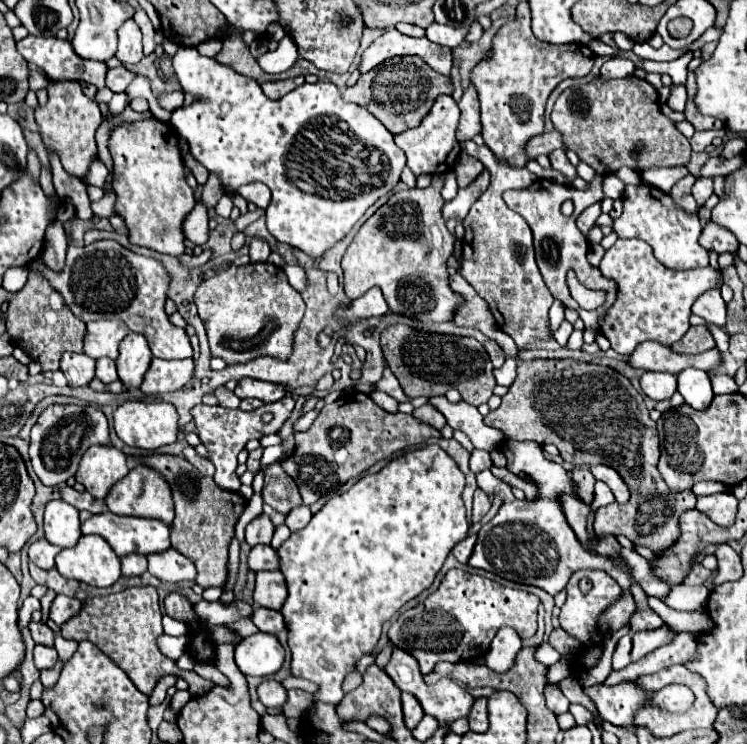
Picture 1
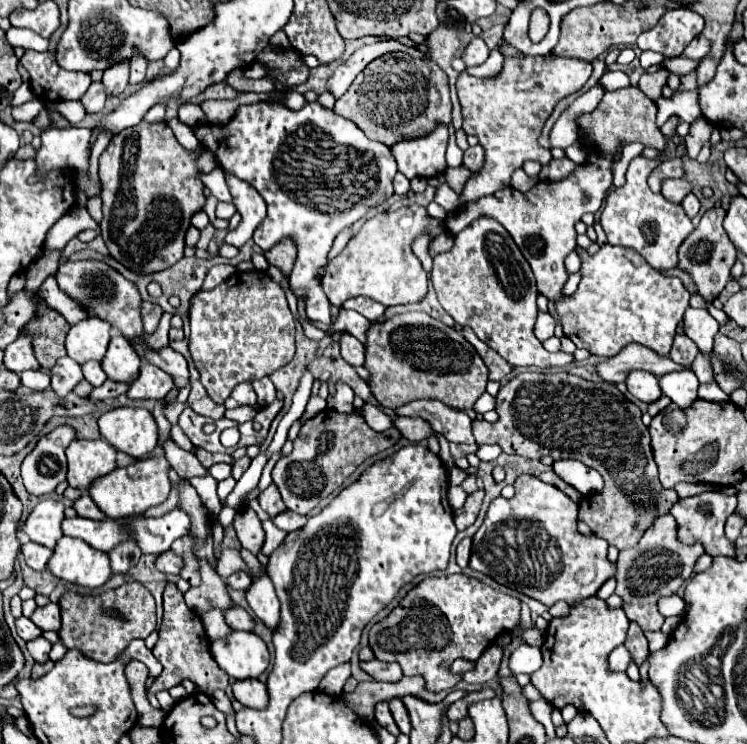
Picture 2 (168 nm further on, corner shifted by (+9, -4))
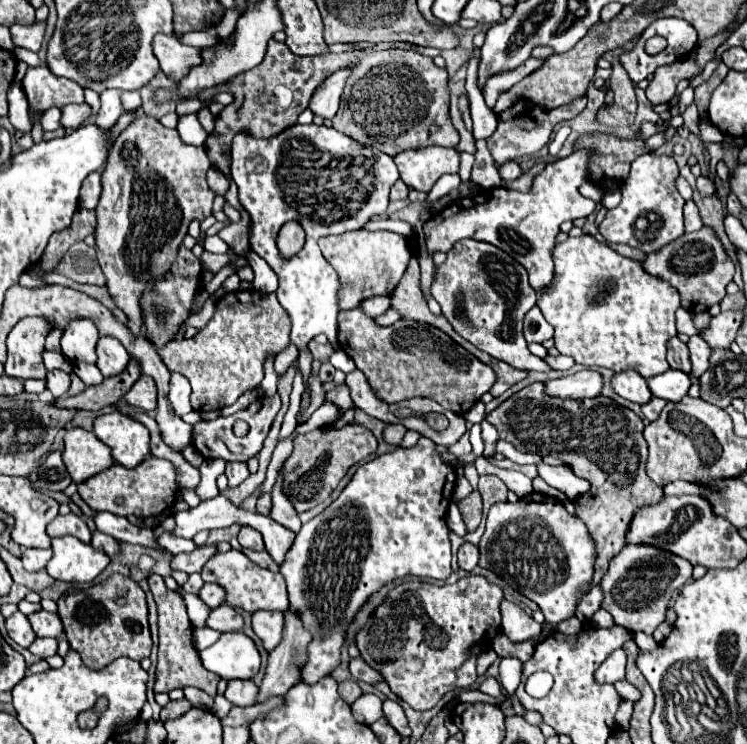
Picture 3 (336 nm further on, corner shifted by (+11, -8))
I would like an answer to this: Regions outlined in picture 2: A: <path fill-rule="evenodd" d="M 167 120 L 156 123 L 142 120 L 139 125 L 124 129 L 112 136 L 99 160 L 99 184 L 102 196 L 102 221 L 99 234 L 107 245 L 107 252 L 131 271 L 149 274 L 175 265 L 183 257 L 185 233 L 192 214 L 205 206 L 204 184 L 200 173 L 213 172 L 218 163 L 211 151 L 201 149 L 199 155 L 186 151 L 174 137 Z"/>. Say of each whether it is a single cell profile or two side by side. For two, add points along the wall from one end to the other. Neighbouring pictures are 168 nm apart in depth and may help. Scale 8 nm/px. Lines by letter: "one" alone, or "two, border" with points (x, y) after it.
A: one

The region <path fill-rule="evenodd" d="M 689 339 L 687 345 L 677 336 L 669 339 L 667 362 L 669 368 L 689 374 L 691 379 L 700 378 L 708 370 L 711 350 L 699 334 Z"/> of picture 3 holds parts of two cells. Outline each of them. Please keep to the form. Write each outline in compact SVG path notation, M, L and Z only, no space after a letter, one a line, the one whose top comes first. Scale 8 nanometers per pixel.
M699 334L689 339L690 341L687 343L691 361L689 377L691 379L700 378L708 370L711 350Z
M677 336L669 339L667 344L667 362L669 368L690 374L691 361L688 346Z

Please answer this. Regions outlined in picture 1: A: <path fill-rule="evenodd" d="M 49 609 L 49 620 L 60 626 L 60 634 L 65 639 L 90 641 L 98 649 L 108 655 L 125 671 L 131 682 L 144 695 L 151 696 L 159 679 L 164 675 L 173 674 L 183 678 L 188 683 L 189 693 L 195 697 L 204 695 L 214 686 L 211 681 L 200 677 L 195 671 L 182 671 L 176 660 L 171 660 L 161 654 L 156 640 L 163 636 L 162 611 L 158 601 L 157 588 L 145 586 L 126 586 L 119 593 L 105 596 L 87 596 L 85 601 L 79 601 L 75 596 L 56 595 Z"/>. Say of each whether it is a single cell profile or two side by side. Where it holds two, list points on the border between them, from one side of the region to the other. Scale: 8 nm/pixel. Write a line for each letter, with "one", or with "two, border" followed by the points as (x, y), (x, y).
A: two, border (82, 601), (80, 609), (59, 625)

